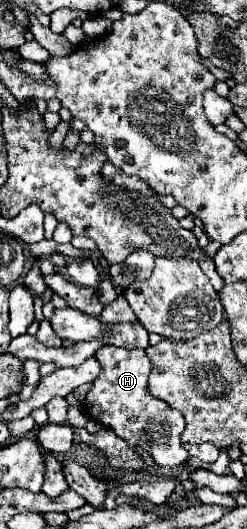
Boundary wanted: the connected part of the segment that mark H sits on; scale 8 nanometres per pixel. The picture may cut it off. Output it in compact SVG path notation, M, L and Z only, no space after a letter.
M104 346L96 352L96 358L102 364L102 374L94 380L92 390L86 394L86 408L92 420L98 420L102 426L112 428L118 436L126 438L128 444L140 444L152 454L156 464L164 468L176 468L186 462L188 452L180 442L180 432L186 422L184 416L168 406L164 400L148 392L148 376L152 364L144 350L126 350L116 346Z

